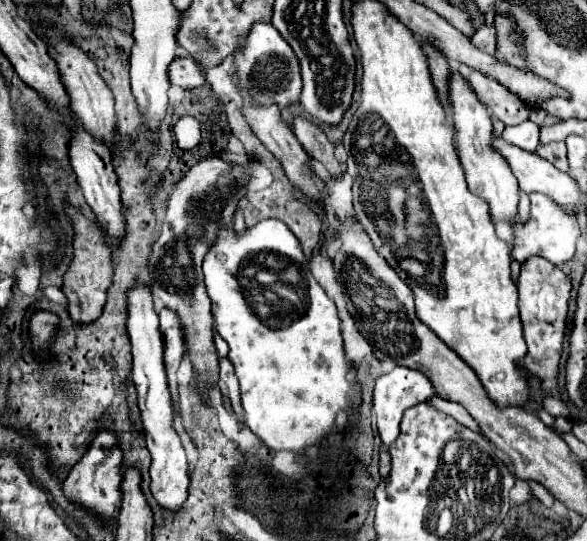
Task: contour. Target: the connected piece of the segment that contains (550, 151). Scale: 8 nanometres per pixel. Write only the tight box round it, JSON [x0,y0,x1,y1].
[537,141,569,171]

